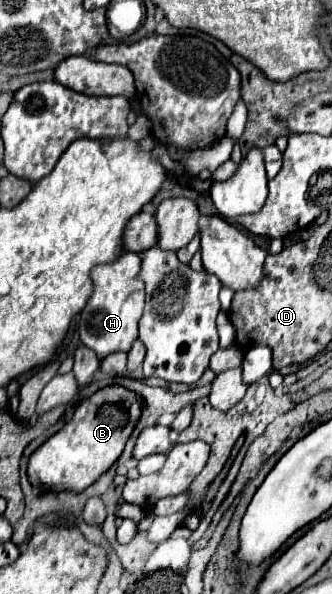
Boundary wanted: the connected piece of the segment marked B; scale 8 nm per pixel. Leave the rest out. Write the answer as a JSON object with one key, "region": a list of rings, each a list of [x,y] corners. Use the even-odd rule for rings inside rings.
{"region":[[[110,385],[84,399],[72,419],[54,433],[40,449],[36,449],[28,463],[28,481],[46,491],[72,491],[82,493],[98,481],[122,455],[140,419],[140,399],[136,393],[122,385]]]}

